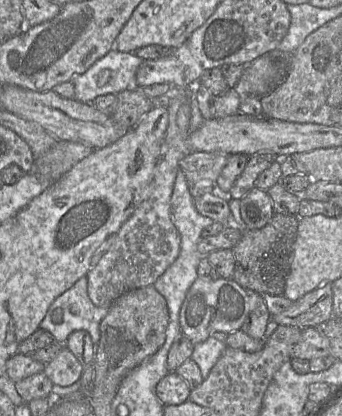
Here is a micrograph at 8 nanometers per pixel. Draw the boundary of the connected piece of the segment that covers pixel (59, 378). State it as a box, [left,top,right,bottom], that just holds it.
[43,346,83,387]

